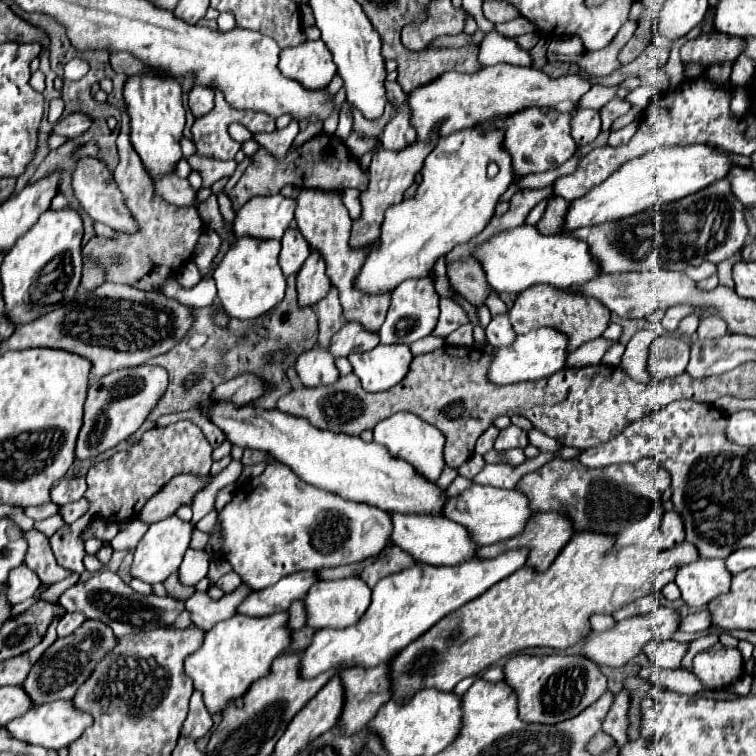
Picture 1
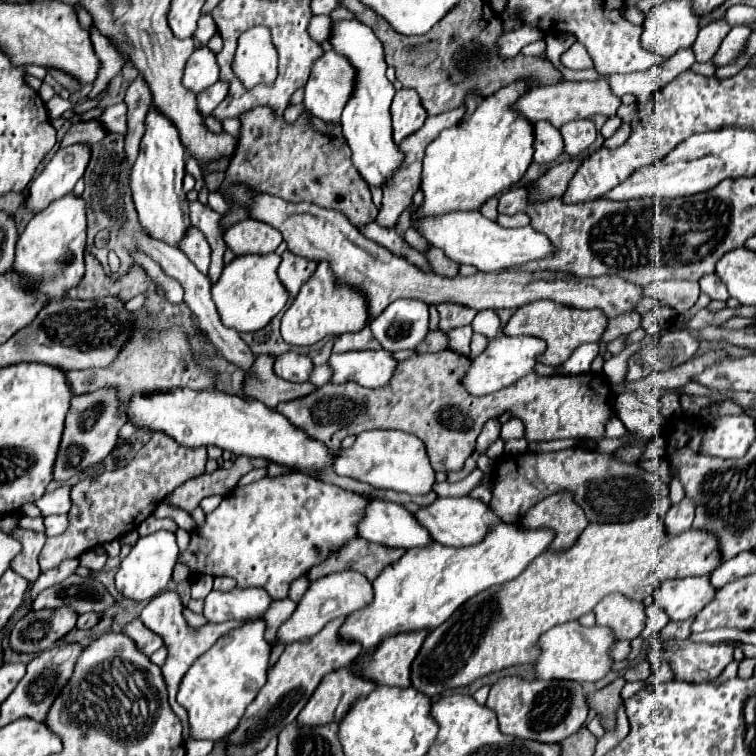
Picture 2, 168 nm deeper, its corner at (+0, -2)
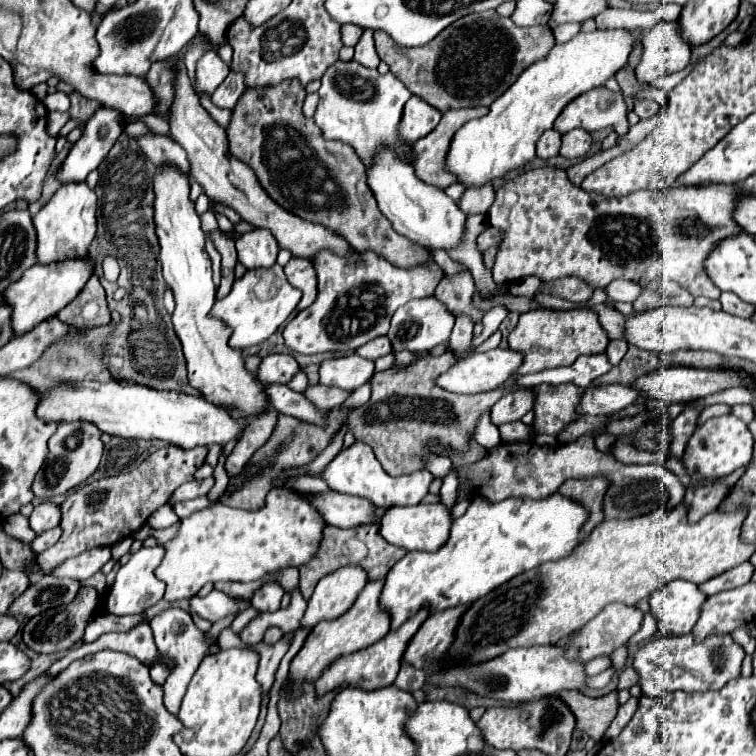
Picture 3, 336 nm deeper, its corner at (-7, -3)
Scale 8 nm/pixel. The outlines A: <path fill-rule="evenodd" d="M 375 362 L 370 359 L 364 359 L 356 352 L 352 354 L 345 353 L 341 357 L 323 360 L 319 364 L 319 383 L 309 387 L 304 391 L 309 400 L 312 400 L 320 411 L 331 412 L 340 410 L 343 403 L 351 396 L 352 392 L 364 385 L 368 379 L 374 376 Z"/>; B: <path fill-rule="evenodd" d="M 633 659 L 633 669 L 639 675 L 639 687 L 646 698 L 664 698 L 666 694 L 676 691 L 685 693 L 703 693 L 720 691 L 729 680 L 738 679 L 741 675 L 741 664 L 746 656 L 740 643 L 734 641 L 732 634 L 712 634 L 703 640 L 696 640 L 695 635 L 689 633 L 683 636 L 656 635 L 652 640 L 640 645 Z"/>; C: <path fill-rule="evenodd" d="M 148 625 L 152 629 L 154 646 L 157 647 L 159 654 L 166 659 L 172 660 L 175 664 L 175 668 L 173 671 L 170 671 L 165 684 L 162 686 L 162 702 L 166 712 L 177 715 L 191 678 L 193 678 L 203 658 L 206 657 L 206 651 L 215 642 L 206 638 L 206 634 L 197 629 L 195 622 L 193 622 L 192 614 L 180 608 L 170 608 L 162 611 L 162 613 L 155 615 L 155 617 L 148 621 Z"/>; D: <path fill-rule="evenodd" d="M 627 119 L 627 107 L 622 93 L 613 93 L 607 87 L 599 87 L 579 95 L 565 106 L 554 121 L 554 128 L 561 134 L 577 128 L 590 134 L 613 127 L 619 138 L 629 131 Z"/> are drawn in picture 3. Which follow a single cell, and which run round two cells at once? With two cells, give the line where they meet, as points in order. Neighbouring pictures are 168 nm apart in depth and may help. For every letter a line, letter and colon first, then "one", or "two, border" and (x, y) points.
A: two, border (318, 384), (337, 386), (351, 392)
B: one
C: one
D: one

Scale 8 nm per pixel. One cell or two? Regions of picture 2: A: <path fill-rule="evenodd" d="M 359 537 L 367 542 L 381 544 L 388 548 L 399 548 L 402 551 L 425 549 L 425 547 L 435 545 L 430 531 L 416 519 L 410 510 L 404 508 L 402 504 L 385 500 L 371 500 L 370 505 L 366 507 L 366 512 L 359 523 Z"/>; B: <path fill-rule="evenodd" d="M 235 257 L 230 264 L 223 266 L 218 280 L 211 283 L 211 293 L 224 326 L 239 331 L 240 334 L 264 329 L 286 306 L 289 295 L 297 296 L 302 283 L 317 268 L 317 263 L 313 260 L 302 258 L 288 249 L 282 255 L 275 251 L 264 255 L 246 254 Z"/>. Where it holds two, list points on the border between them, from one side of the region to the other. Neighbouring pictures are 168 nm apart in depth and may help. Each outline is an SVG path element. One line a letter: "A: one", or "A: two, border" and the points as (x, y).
A: one
B: two, border (281, 255), (276, 273), (279, 281), (289, 294)

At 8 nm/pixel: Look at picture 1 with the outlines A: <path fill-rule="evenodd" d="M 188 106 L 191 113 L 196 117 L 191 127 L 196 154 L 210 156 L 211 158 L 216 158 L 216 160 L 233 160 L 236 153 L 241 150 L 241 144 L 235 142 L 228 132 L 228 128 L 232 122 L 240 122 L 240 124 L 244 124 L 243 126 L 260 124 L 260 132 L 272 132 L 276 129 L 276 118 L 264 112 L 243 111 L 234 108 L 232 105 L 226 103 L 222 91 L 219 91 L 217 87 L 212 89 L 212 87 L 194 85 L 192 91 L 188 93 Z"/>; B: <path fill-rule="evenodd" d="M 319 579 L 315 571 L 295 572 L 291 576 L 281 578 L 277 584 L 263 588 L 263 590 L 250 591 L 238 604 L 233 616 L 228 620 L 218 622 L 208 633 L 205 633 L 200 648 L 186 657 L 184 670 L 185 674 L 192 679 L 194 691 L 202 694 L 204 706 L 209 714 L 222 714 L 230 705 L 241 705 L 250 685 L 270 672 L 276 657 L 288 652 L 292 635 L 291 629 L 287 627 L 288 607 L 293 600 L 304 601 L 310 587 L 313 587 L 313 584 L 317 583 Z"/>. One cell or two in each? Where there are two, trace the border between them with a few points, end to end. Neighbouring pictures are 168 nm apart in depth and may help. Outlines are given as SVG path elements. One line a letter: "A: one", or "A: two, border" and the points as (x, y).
A: two, border (215, 89), (214, 105), (196, 119)
B: two, border (286, 611), (276, 611), (262, 616), (235, 613)

